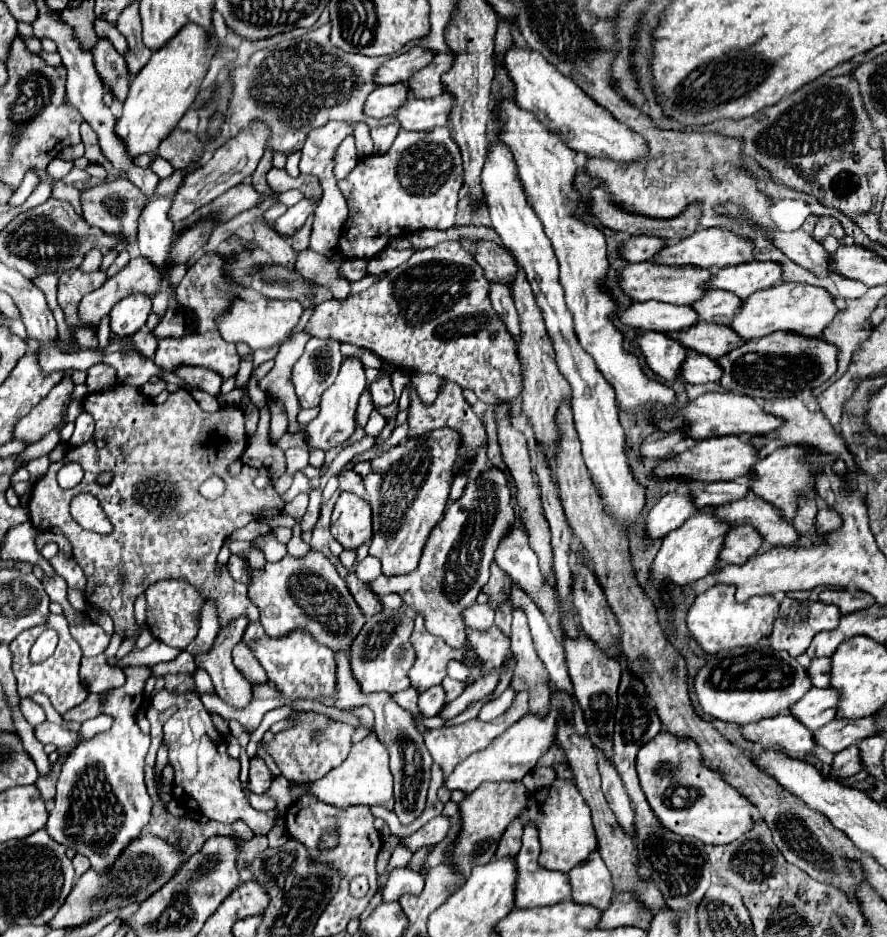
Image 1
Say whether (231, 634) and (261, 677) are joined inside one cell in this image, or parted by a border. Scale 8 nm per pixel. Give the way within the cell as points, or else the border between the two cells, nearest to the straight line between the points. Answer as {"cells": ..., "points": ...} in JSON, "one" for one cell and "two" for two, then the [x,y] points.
{"cells":"two","points":[[242,641],[234,647],[232,661],[235,668],[241,671],[241,674],[251,683],[253,688]]}

